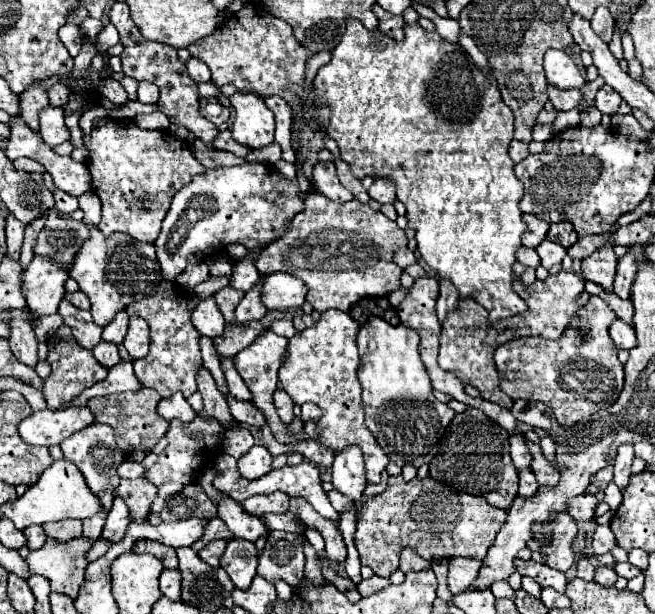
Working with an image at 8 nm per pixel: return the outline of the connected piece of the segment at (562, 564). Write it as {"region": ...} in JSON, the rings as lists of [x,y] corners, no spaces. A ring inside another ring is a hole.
{"region":[[[563,512],[561,516],[553,516],[549,524],[537,524],[533,538],[539,542],[539,550],[547,566],[557,568],[561,572],[567,572],[573,566],[575,554],[571,550],[571,542],[575,534],[577,524],[567,512]],[[547,538],[551,538],[549,544],[545,542]]]}

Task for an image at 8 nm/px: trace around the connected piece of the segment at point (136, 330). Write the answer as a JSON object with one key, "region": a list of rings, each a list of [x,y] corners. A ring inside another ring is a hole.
{"region":[[[129,318],[129,330],[125,336],[123,346],[131,354],[133,360],[145,358],[149,352],[149,326],[143,318]]]}

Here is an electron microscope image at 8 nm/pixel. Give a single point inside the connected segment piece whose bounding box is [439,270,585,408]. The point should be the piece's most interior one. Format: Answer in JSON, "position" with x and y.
{"position":[468,340]}

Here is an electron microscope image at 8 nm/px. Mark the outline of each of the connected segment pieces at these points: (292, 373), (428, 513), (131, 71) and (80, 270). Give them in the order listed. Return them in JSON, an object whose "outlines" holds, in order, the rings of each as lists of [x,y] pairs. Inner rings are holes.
{"outlines":[[[[339,310],[323,312],[321,320],[313,328],[305,328],[301,334],[295,334],[289,340],[289,360],[279,368],[279,384],[295,404],[313,402],[325,412],[317,422],[319,440],[351,440],[351,444],[355,442],[363,450],[367,484],[377,484],[381,472],[389,464],[389,458],[365,426],[361,408],[361,384],[357,380],[357,330],[359,322],[355,322],[349,314]]],[[[403,476],[389,478],[387,488],[383,494],[367,500],[359,520],[357,520],[357,532],[355,532],[355,546],[359,550],[359,558],[363,566],[369,566],[377,576],[389,578],[399,568],[399,556],[401,548],[415,550],[425,560],[443,560],[443,558],[473,558],[483,560],[487,550],[493,546],[497,532],[501,530],[501,524],[505,524],[507,512],[501,508],[493,508],[487,504],[481,496],[471,496],[463,492],[455,492],[453,488],[433,480],[427,476],[425,480],[413,478],[411,482],[405,482]]],[[[115,2],[109,10],[109,22],[117,28],[119,32],[119,42],[123,44],[123,52],[121,52],[121,72],[125,76],[131,76],[135,80],[147,80],[159,86],[159,110],[163,114],[167,114],[167,118],[177,124],[177,126],[185,126],[189,128],[195,138],[199,138],[207,148],[213,148],[213,140],[219,134],[219,130],[215,128],[215,124],[211,124],[207,118],[201,116],[199,112],[199,90],[197,90],[197,82],[193,82],[189,78],[189,74],[185,72],[185,62],[179,60],[177,50],[173,50],[167,44],[159,44],[159,42],[149,42],[141,36],[141,32],[137,30],[135,22],[129,16],[129,6],[125,2]]],[[[91,226],[91,240],[83,244],[69,276],[77,280],[79,288],[89,296],[93,322],[99,326],[107,326],[127,304],[153,294],[163,282],[153,244],[137,242],[121,232],[103,236],[95,226]]]]}

